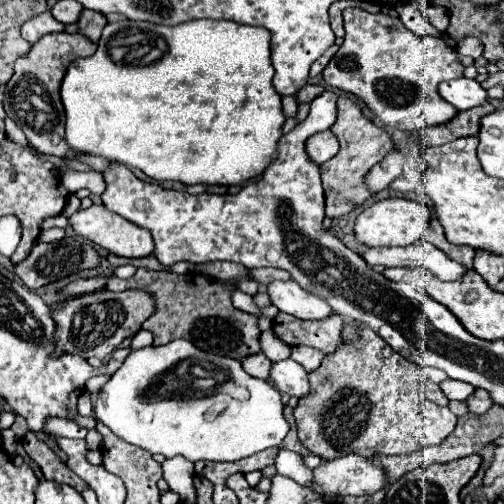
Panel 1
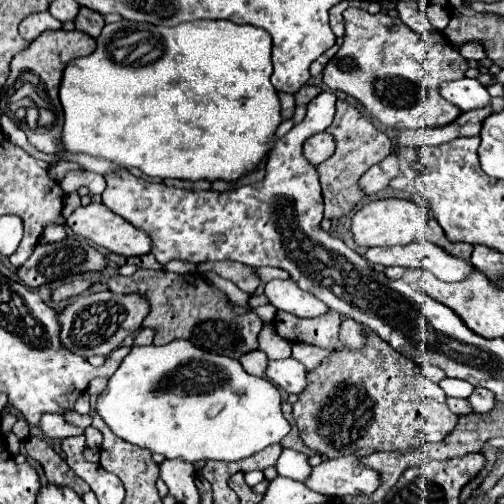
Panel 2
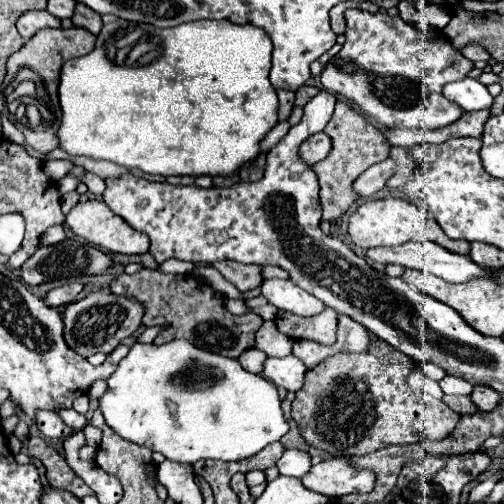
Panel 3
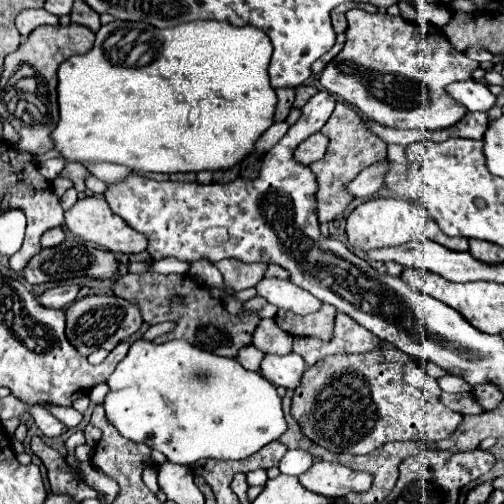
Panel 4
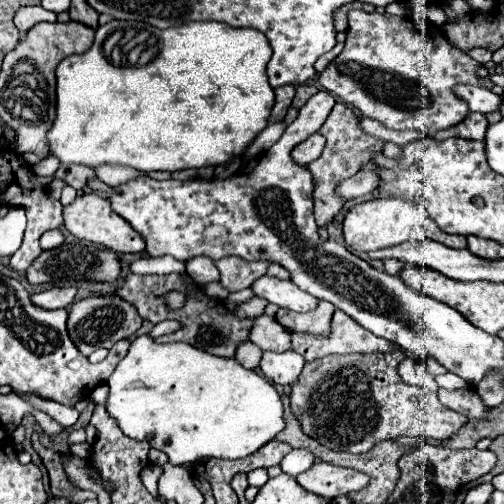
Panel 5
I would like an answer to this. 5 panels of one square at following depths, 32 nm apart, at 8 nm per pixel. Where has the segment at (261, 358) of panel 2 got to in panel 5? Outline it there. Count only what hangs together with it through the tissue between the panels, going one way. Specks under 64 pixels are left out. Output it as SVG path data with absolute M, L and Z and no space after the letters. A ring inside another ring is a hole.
M242 342L236 350L236 360L248 370L256 370L260 364L260 358L262 358L262 350L256 348L256 344L252 342Z

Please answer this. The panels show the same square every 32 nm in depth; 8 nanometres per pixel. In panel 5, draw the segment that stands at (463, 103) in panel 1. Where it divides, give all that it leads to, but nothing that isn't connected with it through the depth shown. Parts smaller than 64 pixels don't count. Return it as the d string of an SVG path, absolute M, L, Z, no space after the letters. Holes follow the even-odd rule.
M456 84L452 88L460 100L468 104L472 112L482 112L488 114L496 108L500 108L500 96L496 96L492 90L482 88L482 86L472 86L472 84Z

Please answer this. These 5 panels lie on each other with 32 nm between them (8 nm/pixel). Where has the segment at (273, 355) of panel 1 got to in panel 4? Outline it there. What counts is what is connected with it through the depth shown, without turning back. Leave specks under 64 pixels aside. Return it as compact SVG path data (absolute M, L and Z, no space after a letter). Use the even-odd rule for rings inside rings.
M262 320L260 326L254 332L254 346L258 350L264 350L266 354L278 354L284 356L292 352L292 340L286 332L280 332L278 324L274 320Z

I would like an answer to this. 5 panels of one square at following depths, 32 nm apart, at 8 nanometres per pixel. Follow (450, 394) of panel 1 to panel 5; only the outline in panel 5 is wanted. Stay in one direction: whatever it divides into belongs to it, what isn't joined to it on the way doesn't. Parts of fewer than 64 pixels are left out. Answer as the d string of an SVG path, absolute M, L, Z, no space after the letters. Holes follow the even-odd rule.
M446 372L444 376L438 376L438 378L436 378L436 382L438 382L438 386L440 386L440 388L444 388L444 390L460 390L460 388L470 388L470 384L468 384L468 382L464 382L460 376L450 374L450 372Z

